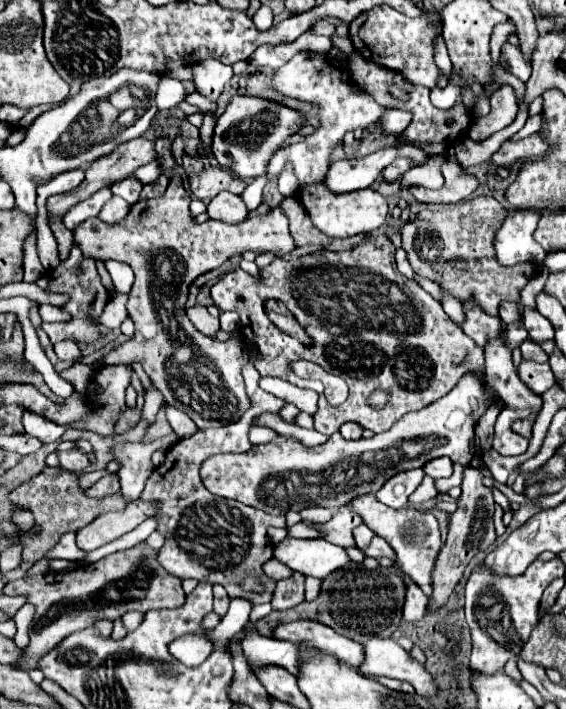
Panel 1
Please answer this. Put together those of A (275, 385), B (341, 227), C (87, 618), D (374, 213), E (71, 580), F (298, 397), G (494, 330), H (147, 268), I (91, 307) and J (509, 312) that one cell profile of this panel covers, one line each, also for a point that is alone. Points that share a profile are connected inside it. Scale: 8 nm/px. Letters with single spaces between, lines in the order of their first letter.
A F
B D
C E
G
H
I
J

